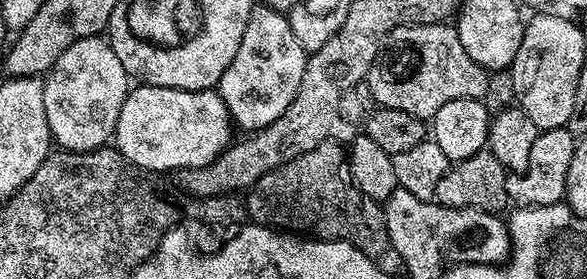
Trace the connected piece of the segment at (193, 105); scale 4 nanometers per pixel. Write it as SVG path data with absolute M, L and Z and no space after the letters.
M146 83L136 86L128 92L113 134L114 148L126 164L148 174L167 175L177 169L210 165L228 148L233 122L218 92L170 89Z

